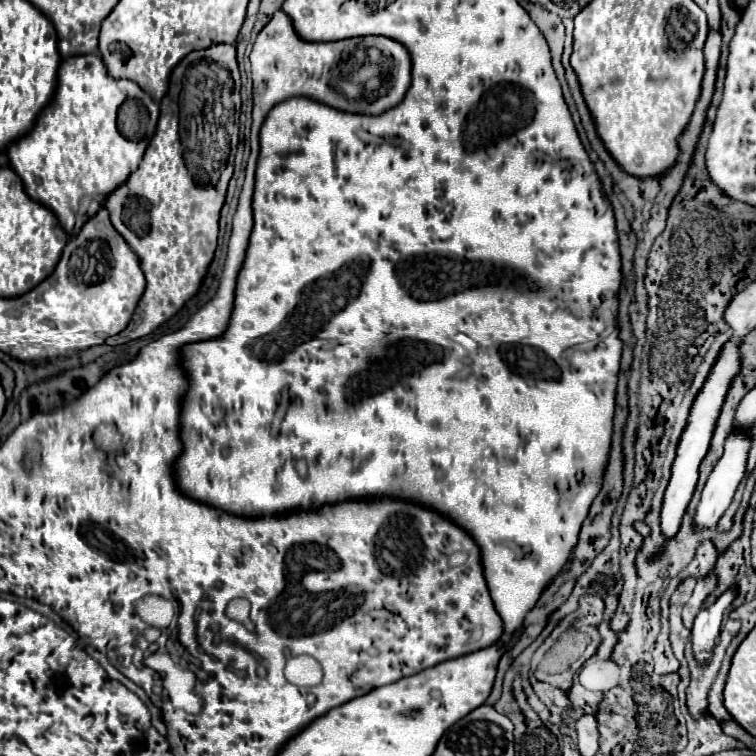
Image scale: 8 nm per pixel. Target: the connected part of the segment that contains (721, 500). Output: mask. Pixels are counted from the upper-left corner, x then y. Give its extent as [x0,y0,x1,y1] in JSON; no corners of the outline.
[693,433,751,531]

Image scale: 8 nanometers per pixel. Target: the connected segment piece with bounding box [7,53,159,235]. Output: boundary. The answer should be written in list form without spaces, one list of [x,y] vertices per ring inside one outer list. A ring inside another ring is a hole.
[[[95,53],[73,55],[69,59],[63,59],[59,65],[57,89],[51,103],[39,113],[33,129],[7,147],[7,157],[13,171],[17,171],[17,175],[25,183],[25,191],[31,195],[31,199],[37,199],[39,203],[49,207],[57,215],[57,219],[61,219],[65,231],[75,235],[81,225],[101,209],[103,199],[119,183],[123,183],[131,171],[137,169],[149,137],[153,135],[153,129],[157,125],[157,117],[159,105],[137,83],[129,79],[113,79],[107,73],[103,59]]]

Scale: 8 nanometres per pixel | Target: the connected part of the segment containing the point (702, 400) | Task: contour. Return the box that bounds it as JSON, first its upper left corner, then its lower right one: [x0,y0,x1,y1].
[661,349,739,539]

